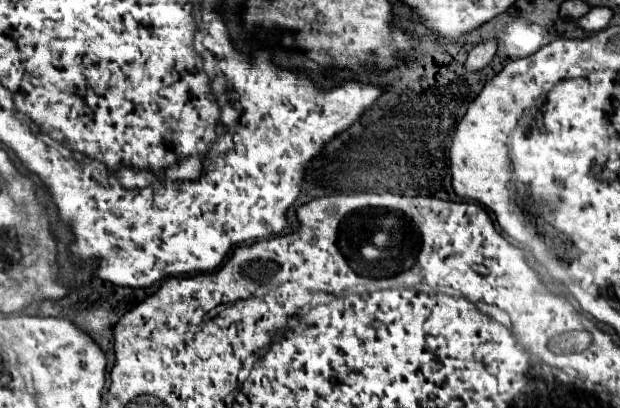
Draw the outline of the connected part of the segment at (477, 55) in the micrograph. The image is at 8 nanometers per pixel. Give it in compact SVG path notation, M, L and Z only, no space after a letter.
M486 41L486 43L480 43L480 45L476 45L470 53L468 53L468 59L466 59L466 69L468 69L468 73L472 73L472 71L480 71L480 69L484 69L490 61L492 61L492 57L494 57L494 53L496 53L496 41Z

